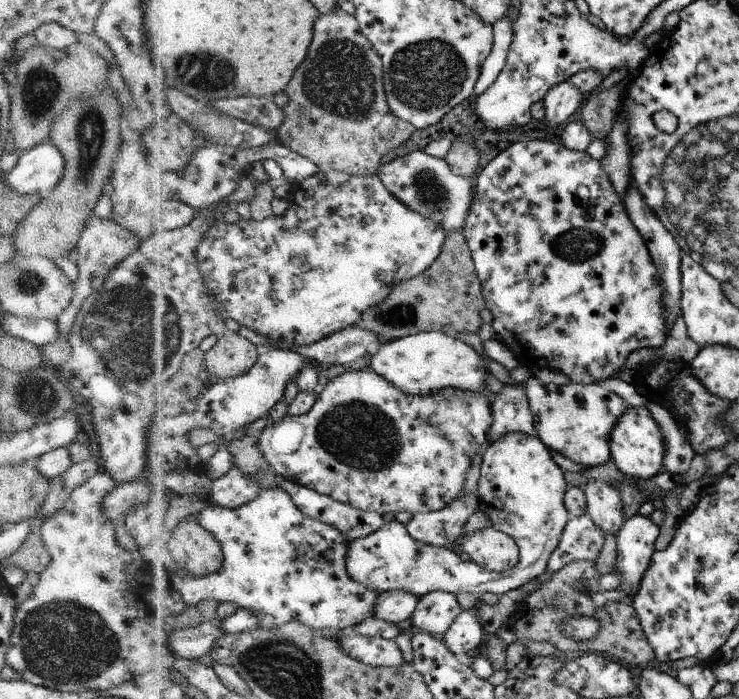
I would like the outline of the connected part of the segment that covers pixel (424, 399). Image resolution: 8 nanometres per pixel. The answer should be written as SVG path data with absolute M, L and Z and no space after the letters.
M374 369L351 371L336 377L327 384L310 414L306 414L306 416L288 415L286 420L276 424L270 423L260 437L260 447L262 452L267 455L268 462L272 464L273 469L288 480L313 488L322 494L333 496L340 502L351 504L362 510L376 511L383 515L388 513L397 515L401 512L409 512L415 515L437 511L457 500L460 490L463 490L468 470L470 470L472 456L482 452L483 447L489 442L489 432L493 426L492 399L493 395L485 390L482 390L482 394L480 394L480 392L462 392L462 390L454 390L454 388L434 395L428 394L428 396L411 395L406 394L402 388L394 386L394 382L390 382L388 378L374 372Z

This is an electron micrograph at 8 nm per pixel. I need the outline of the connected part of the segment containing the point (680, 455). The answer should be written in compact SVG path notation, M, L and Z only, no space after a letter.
M655 400L646 402L644 408L649 410L650 414L657 419L658 426L661 426L662 434L665 434L666 454L664 471L670 472L673 476L686 474L695 452L682 430L678 428L678 422L661 403Z

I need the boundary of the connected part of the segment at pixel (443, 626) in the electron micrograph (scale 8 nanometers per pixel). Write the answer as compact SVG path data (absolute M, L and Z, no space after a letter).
M432 591L419 598L408 625L418 632L442 638L462 609L452 593Z

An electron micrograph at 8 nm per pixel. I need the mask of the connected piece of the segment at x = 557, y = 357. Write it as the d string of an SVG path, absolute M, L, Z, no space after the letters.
M538 139L520 141L518 144L512 144L508 150L497 154L492 162L489 161L482 168L480 175L473 178L473 183L474 200L461 233L469 239L470 250L473 250L478 278L482 280L484 296L488 303L487 308L494 316L492 328L501 344L508 347L523 368L529 369L532 373L548 368L566 374L572 383L594 384L594 382L602 382L602 378L608 380L616 377L617 372L625 370L628 355L634 350L658 348L664 344L671 323L669 308L666 307L666 302L662 302L666 288L661 272L649 253L644 236L634 226L623 200L616 194L599 159L594 159L586 151L570 150L570 147L562 146L562 143L558 144L558 142Z

